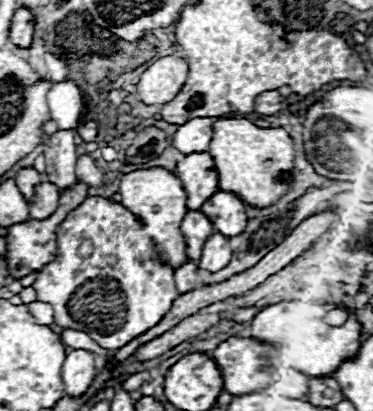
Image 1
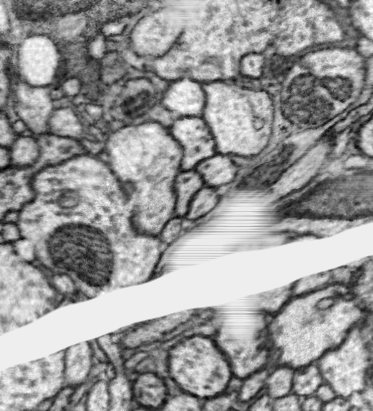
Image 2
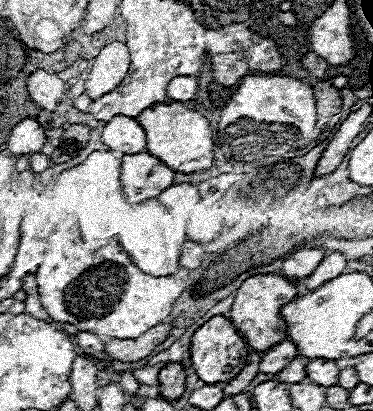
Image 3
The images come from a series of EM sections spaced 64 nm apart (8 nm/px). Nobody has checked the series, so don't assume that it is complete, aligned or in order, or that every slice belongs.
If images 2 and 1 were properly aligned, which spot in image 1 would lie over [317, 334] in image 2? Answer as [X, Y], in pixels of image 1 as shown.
[334, 349]

